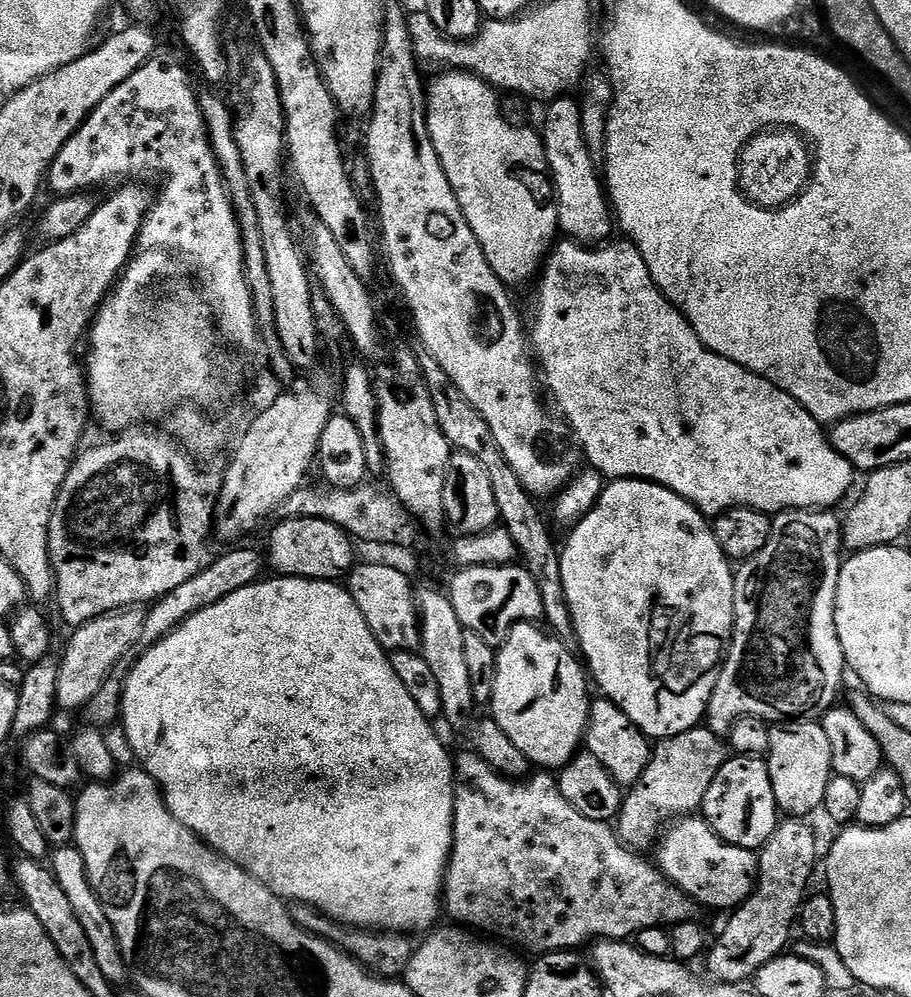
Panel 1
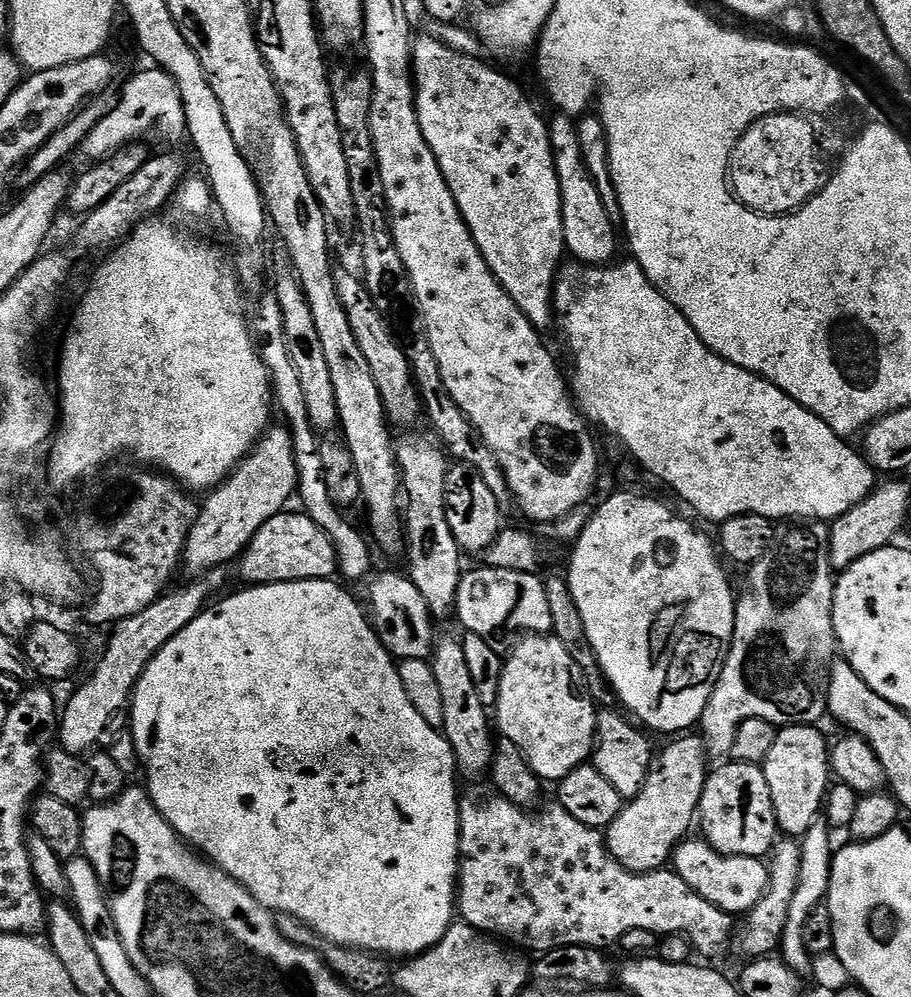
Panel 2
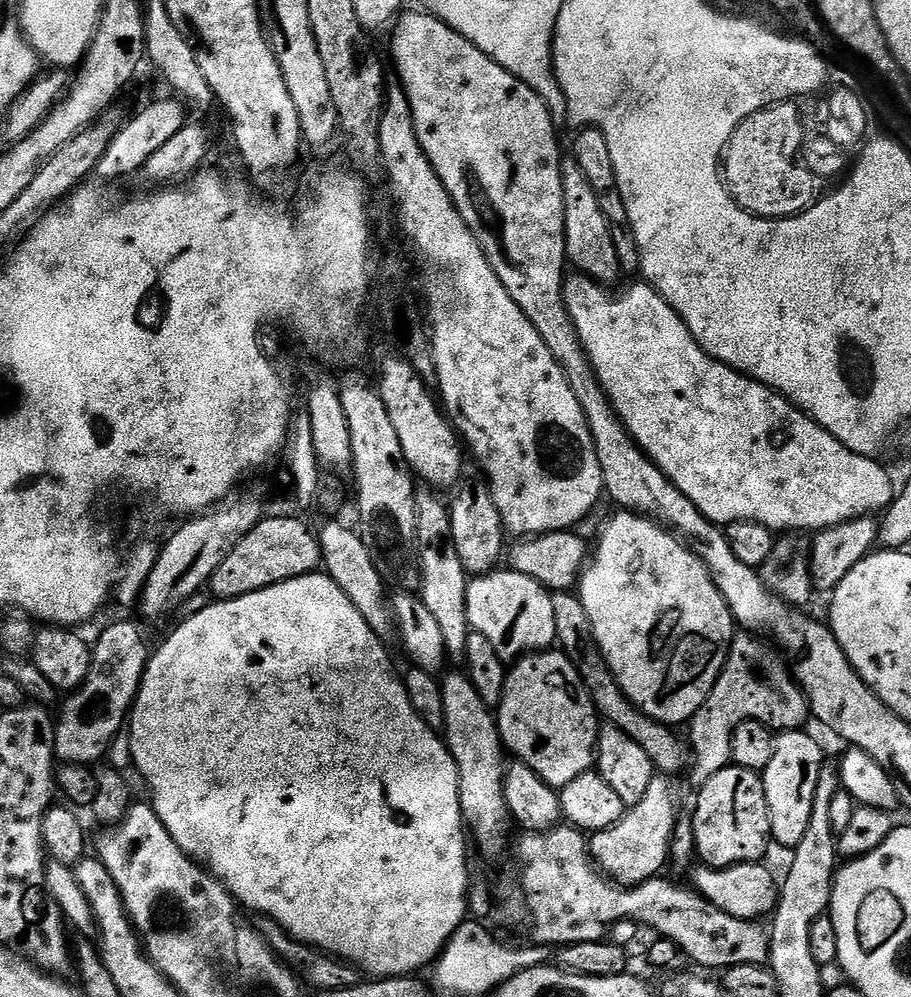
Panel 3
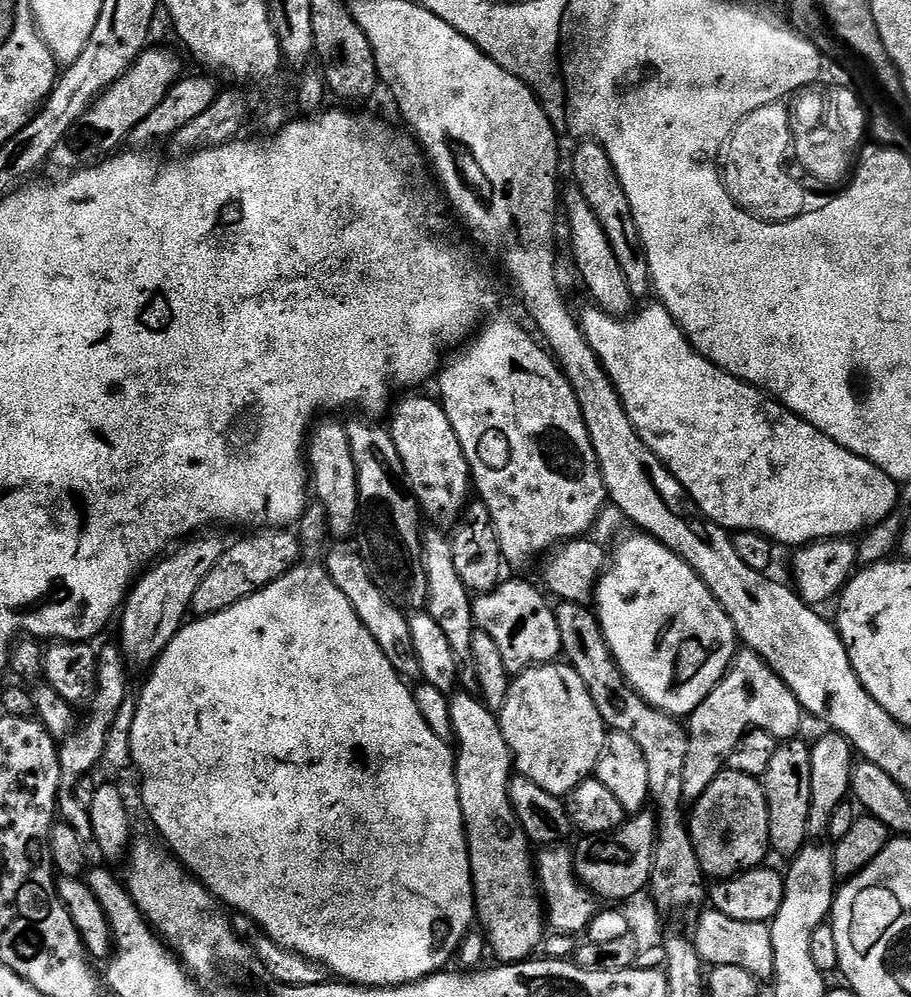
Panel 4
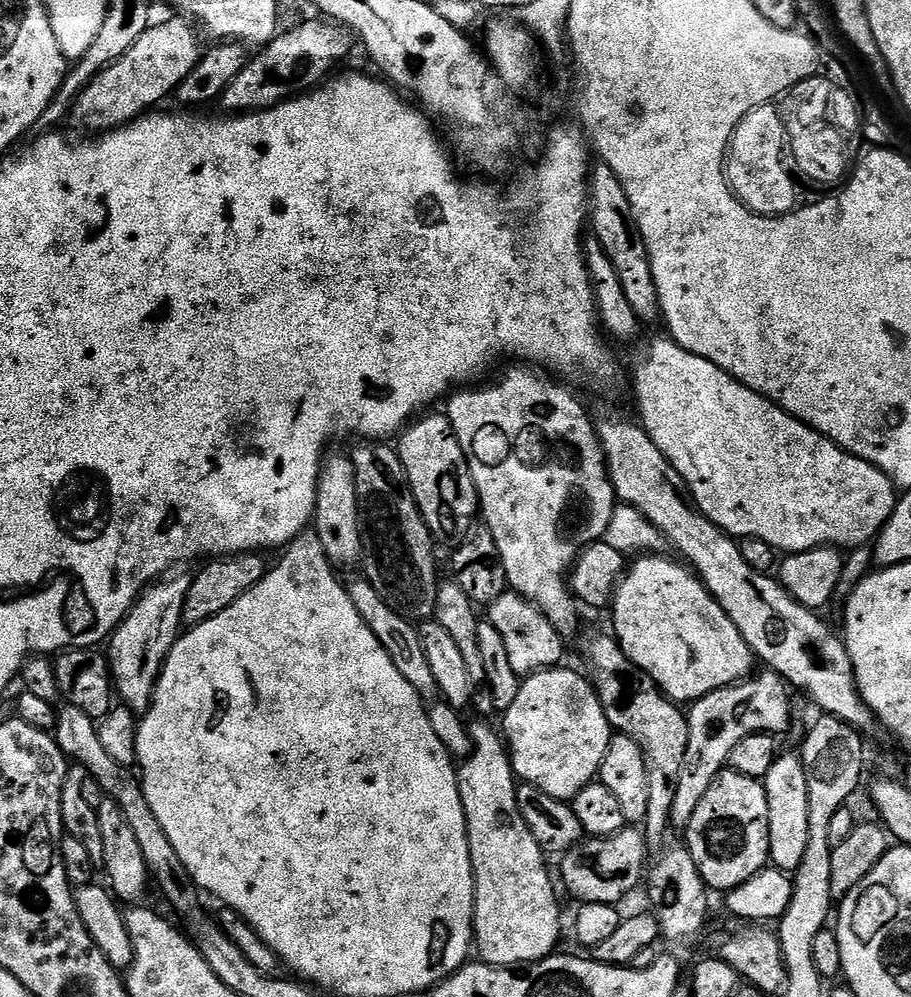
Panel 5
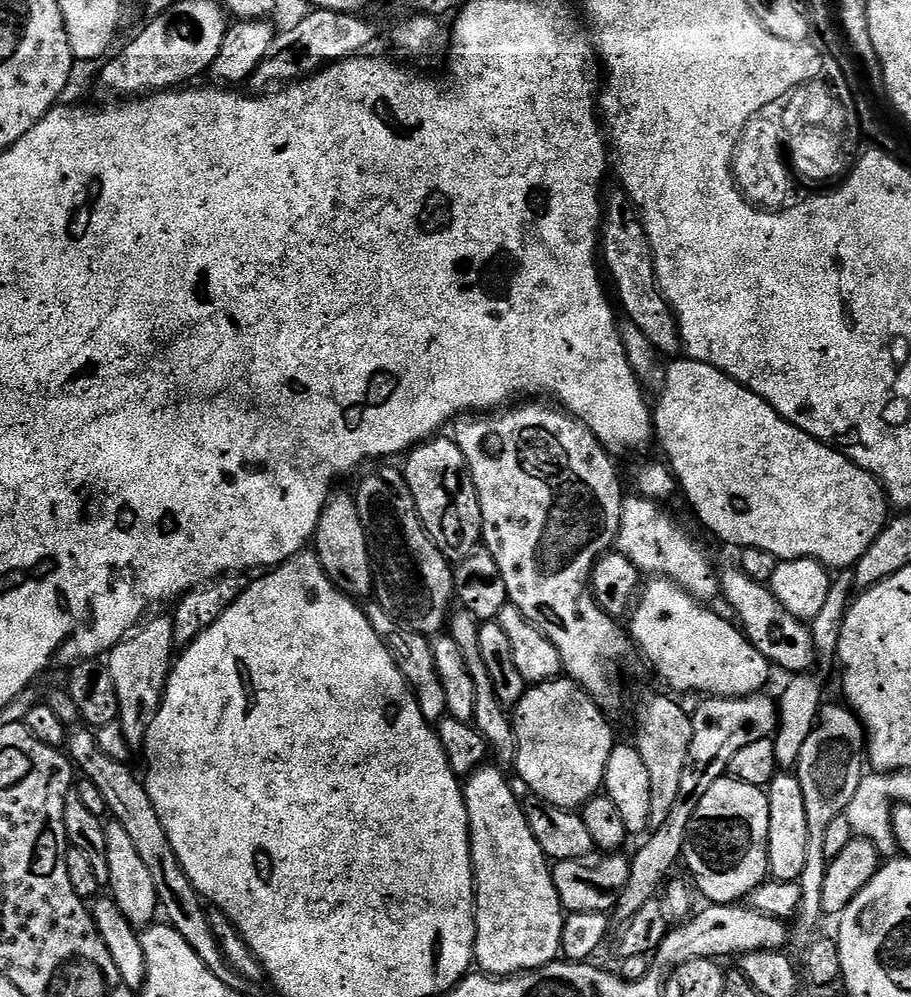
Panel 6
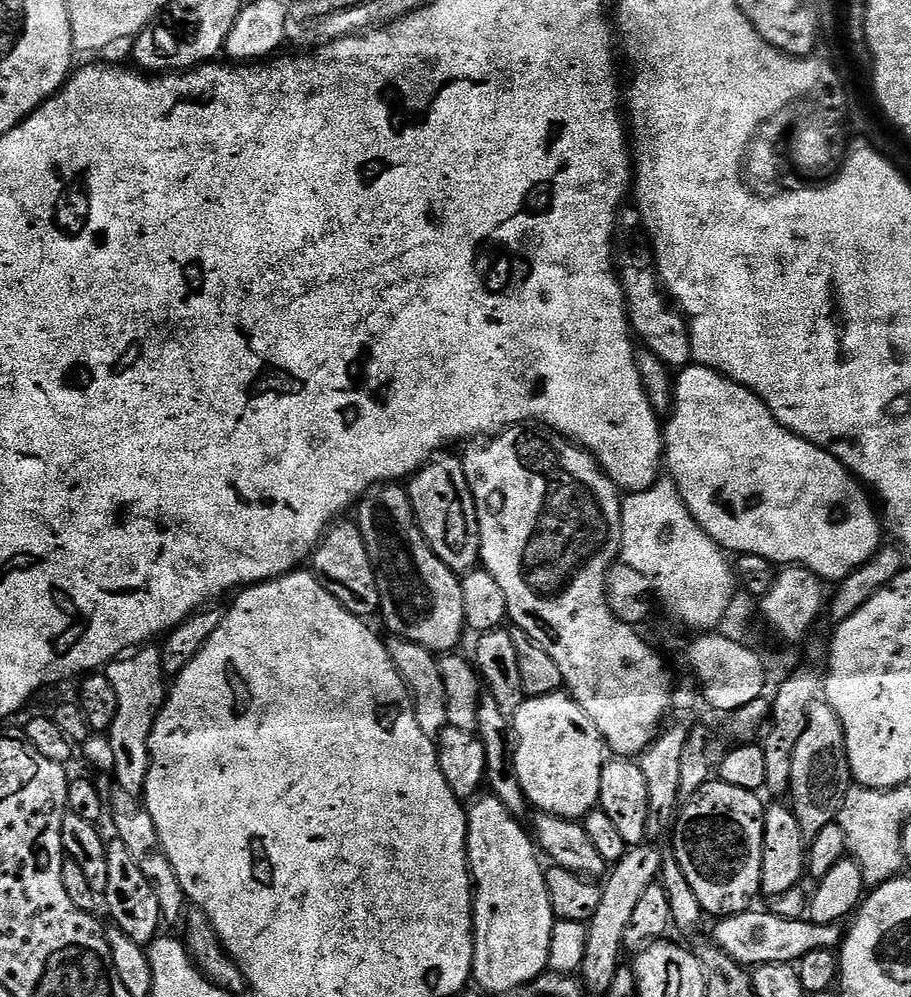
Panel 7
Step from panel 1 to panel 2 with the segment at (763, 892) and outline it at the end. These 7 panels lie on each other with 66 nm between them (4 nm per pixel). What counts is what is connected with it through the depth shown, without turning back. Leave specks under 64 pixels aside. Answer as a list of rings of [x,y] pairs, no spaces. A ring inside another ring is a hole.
[[[792,838],[781,839],[770,856],[768,888],[762,899],[743,917],[744,925],[741,928],[739,925],[734,936],[734,948],[748,956],[744,958],[764,958],[779,949],[790,912],[790,902],[794,898],[794,890],[798,890],[798,870],[802,870],[799,843]]]

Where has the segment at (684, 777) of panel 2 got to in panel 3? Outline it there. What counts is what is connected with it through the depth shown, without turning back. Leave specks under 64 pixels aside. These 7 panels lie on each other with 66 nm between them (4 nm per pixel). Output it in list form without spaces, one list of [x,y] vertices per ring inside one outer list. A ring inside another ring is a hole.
[[[664,774],[653,775],[650,790],[642,802],[625,811],[623,818],[614,826],[601,832],[591,833],[588,840],[590,859],[609,880],[621,886],[644,884],[655,880],[669,863],[668,850],[672,845],[674,826],[678,819],[676,796],[672,793],[673,781]]]

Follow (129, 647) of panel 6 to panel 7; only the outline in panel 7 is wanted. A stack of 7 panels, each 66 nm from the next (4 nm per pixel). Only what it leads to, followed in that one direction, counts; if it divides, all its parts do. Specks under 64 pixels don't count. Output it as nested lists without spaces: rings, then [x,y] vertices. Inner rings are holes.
[[[144,646],[121,659],[113,660],[106,669],[106,675],[114,686],[114,694],[118,694],[118,718],[114,718],[114,726],[107,733],[110,746],[114,750],[112,772],[120,783],[119,791],[128,796],[139,797],[143,793],[148,767],[152,761],[148,749],[150,734],[156,725],[156,716],[164,709],[166,699],[166,677],[160,648]]]

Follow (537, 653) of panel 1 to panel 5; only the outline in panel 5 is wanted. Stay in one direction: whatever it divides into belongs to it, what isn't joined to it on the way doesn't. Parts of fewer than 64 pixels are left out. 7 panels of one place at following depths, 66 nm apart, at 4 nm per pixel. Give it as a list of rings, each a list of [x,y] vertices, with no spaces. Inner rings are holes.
[[[568,666],[548,668],[527,677],[520,685],[518,698],[514,698],[514,703],[503,713],[502,720],[502,732],[510,745],[513,772],[523,783],[538,786],[538,790],[550,794],[550,798],[565,802],[570,802],[587,784],[599,777],[602,758],[606,758],[606,750],[614,735],[589,677],[571,672]]]

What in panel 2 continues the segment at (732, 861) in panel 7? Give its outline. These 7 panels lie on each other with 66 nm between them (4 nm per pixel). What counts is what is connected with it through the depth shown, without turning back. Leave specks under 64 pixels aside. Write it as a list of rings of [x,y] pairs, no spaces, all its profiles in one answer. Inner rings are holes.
[[[735,762],[713,767],[702,790],[698,828],[704,831],[701,833],[708,845],[723,856],[767,857],[778,843],[778,829],[770,785],[766,783],[763,767]]]

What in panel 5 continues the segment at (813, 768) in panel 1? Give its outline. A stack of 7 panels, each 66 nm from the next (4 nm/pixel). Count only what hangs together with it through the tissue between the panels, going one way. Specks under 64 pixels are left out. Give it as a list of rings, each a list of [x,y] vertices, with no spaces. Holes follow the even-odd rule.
[[[795,751],[777,755],[774,766],[762,781],[766,790],[766,802],[770,810],[768,825],[770,826],[770,850],[768,858],[771,867],[778,868],[782,872],[795,874],[798,866],[802,866],[802,858],[806,855],[806,842],[810,842],[810,789],[806,786],[806,770],[799,755]]]

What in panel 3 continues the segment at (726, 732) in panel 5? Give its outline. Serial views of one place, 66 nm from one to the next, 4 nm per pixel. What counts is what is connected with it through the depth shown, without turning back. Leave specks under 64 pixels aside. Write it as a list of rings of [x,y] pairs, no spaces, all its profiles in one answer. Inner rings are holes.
[[[752,634],[740,635],[732,641],[732,649],[728,651],[728,660],[718,682],[686,728],[686,740],[690,745],[690,772],[692,768],[692,784],[696,790],[714,778],[718,770],[732,764],[734,730],[742,722],[757,720],[773,730],[800,730],[810,720],[808,698],[796,683],[789,665],[783,659],[780,661],[760,641],[763,639]]]

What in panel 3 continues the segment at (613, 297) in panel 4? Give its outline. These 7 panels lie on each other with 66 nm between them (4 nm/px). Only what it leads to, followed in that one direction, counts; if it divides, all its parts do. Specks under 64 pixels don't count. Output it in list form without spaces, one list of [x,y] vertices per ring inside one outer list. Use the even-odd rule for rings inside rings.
[[[568,158],[561,163],[562,198],[564,199],[564,233],[566,234],[567,263],[572,264],[581,276],[589,276],[597,284],[612,286],[616,279],[622,276],[618,262],[618,250],[614,250],[612,227],[608,225],[606,214],[602,214],[600,197],[590,182],[586,182],[586,174]]]

